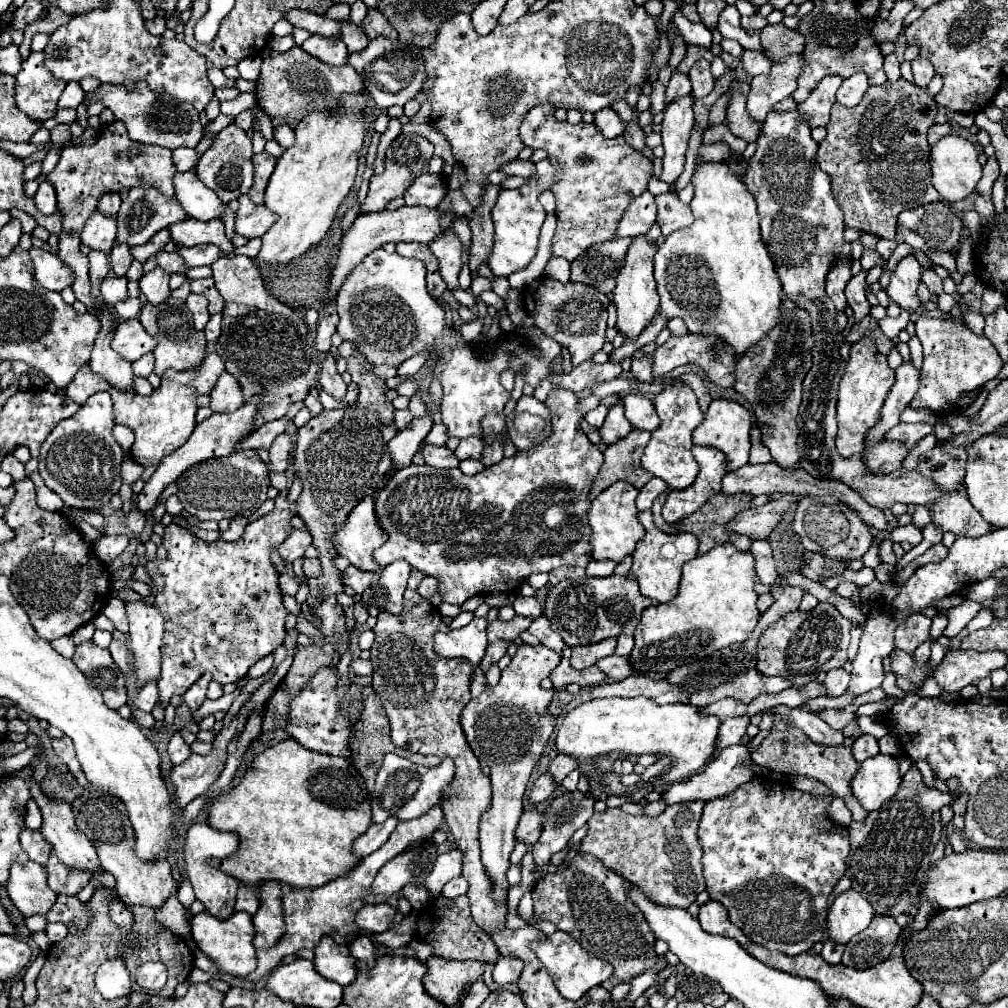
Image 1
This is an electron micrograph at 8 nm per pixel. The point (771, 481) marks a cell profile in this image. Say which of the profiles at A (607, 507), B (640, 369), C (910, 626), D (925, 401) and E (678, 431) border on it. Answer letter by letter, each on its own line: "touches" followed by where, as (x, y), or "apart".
A: apart
B: apart
C: apart
D: apart
E: apart

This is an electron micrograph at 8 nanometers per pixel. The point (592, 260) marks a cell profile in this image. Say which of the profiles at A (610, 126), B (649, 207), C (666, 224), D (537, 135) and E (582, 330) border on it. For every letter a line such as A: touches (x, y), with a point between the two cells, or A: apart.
A: apart
B: touches (624, 237)
C: apart
D: touches (592, 245)
E: touches (590, 285)

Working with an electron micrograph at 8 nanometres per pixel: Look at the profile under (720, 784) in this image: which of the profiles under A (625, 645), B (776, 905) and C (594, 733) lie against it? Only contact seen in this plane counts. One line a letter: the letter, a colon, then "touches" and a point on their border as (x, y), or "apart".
A: apart
B: touches (731, 791)
C: touches (701, 769)

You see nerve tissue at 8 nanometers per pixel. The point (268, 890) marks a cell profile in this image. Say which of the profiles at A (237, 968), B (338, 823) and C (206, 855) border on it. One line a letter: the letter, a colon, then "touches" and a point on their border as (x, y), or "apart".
A: touches (254, 934)
B: touches (269, 880)
C: apart

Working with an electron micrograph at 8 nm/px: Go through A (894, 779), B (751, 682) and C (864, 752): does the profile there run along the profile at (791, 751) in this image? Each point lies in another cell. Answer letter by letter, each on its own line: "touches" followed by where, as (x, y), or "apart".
A: touches (854, 794)
B: apart
C: touches (854, 757)

